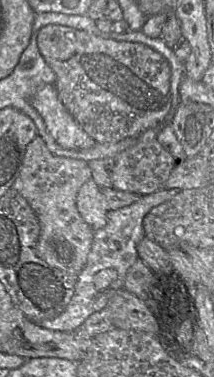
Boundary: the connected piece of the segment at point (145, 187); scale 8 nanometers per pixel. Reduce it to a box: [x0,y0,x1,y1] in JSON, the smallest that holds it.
[112,140,178,196]

